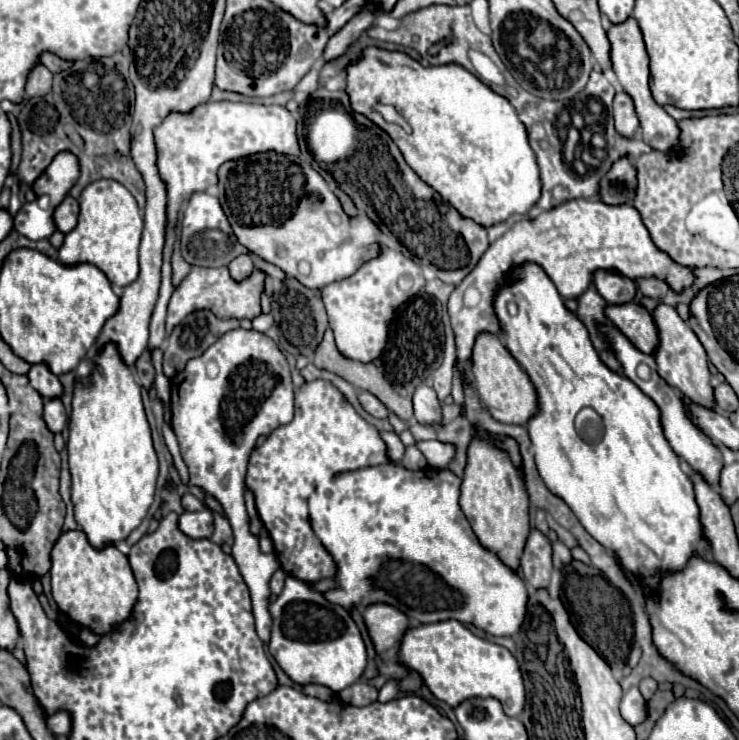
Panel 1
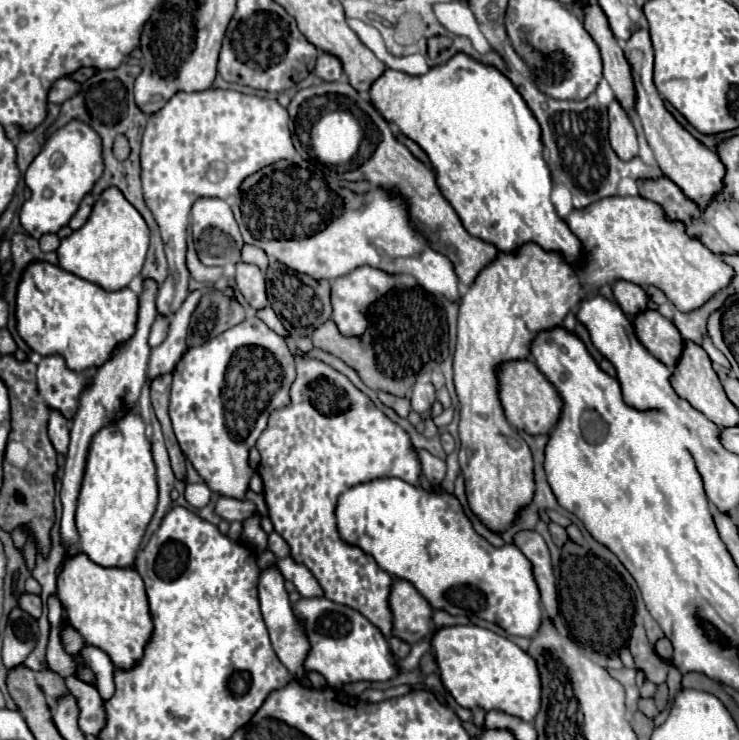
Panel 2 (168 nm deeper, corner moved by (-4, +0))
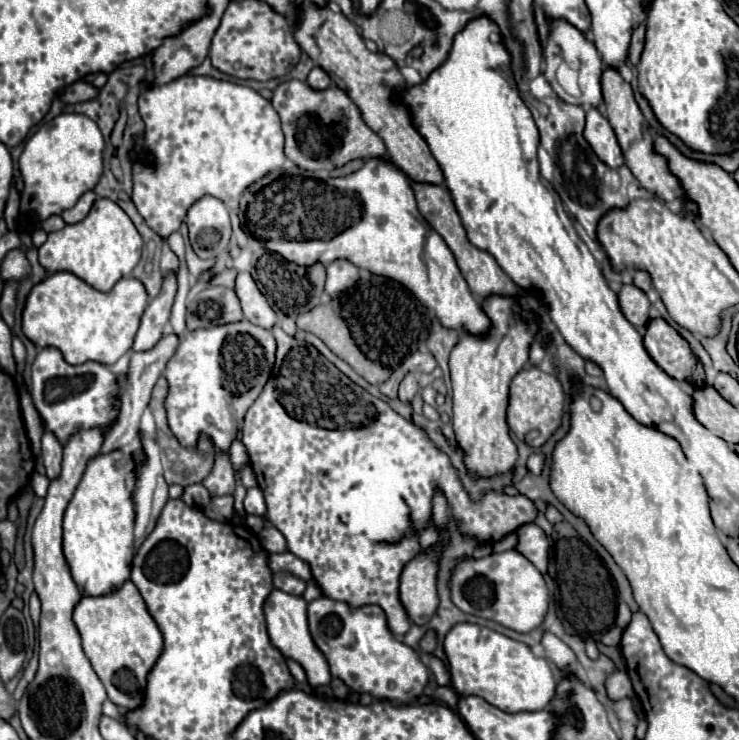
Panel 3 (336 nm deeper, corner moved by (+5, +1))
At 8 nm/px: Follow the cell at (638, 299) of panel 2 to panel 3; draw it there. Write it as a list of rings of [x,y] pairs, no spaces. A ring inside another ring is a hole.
[[[623,285],[621,293],[619,293],[619,305],[623,315],[639,329],[643,331],[649,323],[649,309],[651,303],[647,299],[647,295],[635,287],[635,285]]]

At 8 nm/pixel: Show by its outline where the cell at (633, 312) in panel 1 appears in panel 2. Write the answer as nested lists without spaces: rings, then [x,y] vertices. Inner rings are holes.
[[[644,310],[636,314],[634,334],[642,342],[642,346],[654,354],[666,366],[674,366],[682,354],[682,336],[672,322],[668,322],[658,310]]]

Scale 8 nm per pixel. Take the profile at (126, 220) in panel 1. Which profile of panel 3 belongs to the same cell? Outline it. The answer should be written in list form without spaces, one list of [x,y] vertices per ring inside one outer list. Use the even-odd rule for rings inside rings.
[[[97,199],[83,221],[49,233],[47,241],[39,247],[39,263],[47,273],[69,271],[97,291],[111,291],[121,277],[131,275],[141,259],[141,247],[141,235],[127,213],[109,199]]]

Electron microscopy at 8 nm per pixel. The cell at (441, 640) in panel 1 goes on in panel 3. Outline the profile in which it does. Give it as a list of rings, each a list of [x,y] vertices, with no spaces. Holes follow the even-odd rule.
[[[457,623],[445,637],[445,653],[459,695],[477,695],[501,711],[541,711],[555,697],[557,679],[551,663],[535,657],[531,647],[475,623]]]

